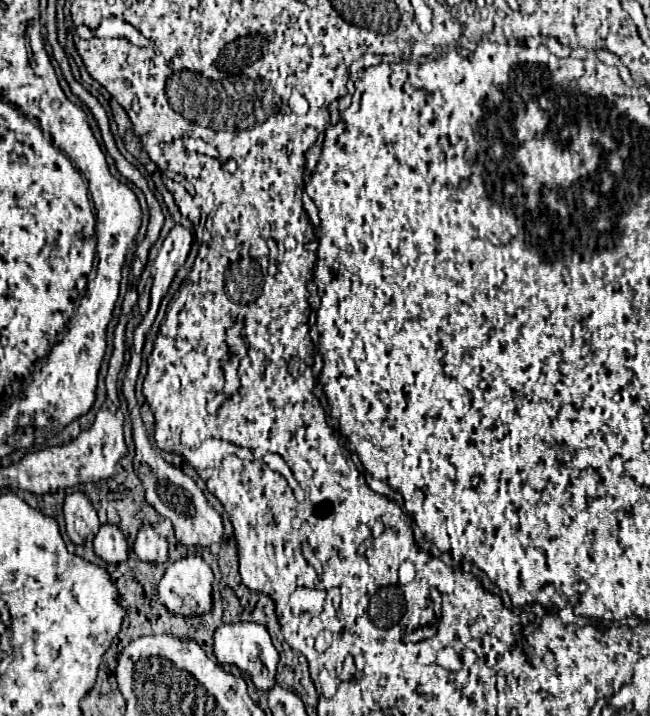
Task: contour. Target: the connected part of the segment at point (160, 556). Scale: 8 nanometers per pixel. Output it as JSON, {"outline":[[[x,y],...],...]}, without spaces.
{"outline":[[[146,523],[140,527],[140,531],[136,535],[134,553],[142,561],[164,563],[168,559],[168,543],[160,533],[156,533],[156,529],[150,523]]]}

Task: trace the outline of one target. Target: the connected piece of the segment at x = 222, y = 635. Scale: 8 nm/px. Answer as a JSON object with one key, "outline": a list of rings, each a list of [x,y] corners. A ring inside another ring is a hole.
{"outline":[[[238,621],[238,623],[222,623],[214,631],[214,655],[220,663],[236,665],[242,671],[252,675],[252,681],[258,689],[268,691],[274,683],[276,675],[276,663],[278,663],[278,651],[274,649],[270,635],[264,625],[250,623],[250,621]]]}

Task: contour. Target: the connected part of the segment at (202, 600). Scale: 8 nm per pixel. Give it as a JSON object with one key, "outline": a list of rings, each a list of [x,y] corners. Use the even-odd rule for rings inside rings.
{"outline":[[[192,553],[166,565],[166,571],[158,583],[158,597],[176,615],[200,615],[212,607],[212,581],[214,575],[210,565],[200,555]]]}

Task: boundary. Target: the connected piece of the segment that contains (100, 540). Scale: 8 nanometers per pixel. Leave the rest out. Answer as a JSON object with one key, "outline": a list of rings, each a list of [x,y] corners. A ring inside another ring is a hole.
{"outline":[[[104,523],[94,537],[94,553],[106,563],[120,563],[128,557],[128,543],[118,525]]]}

